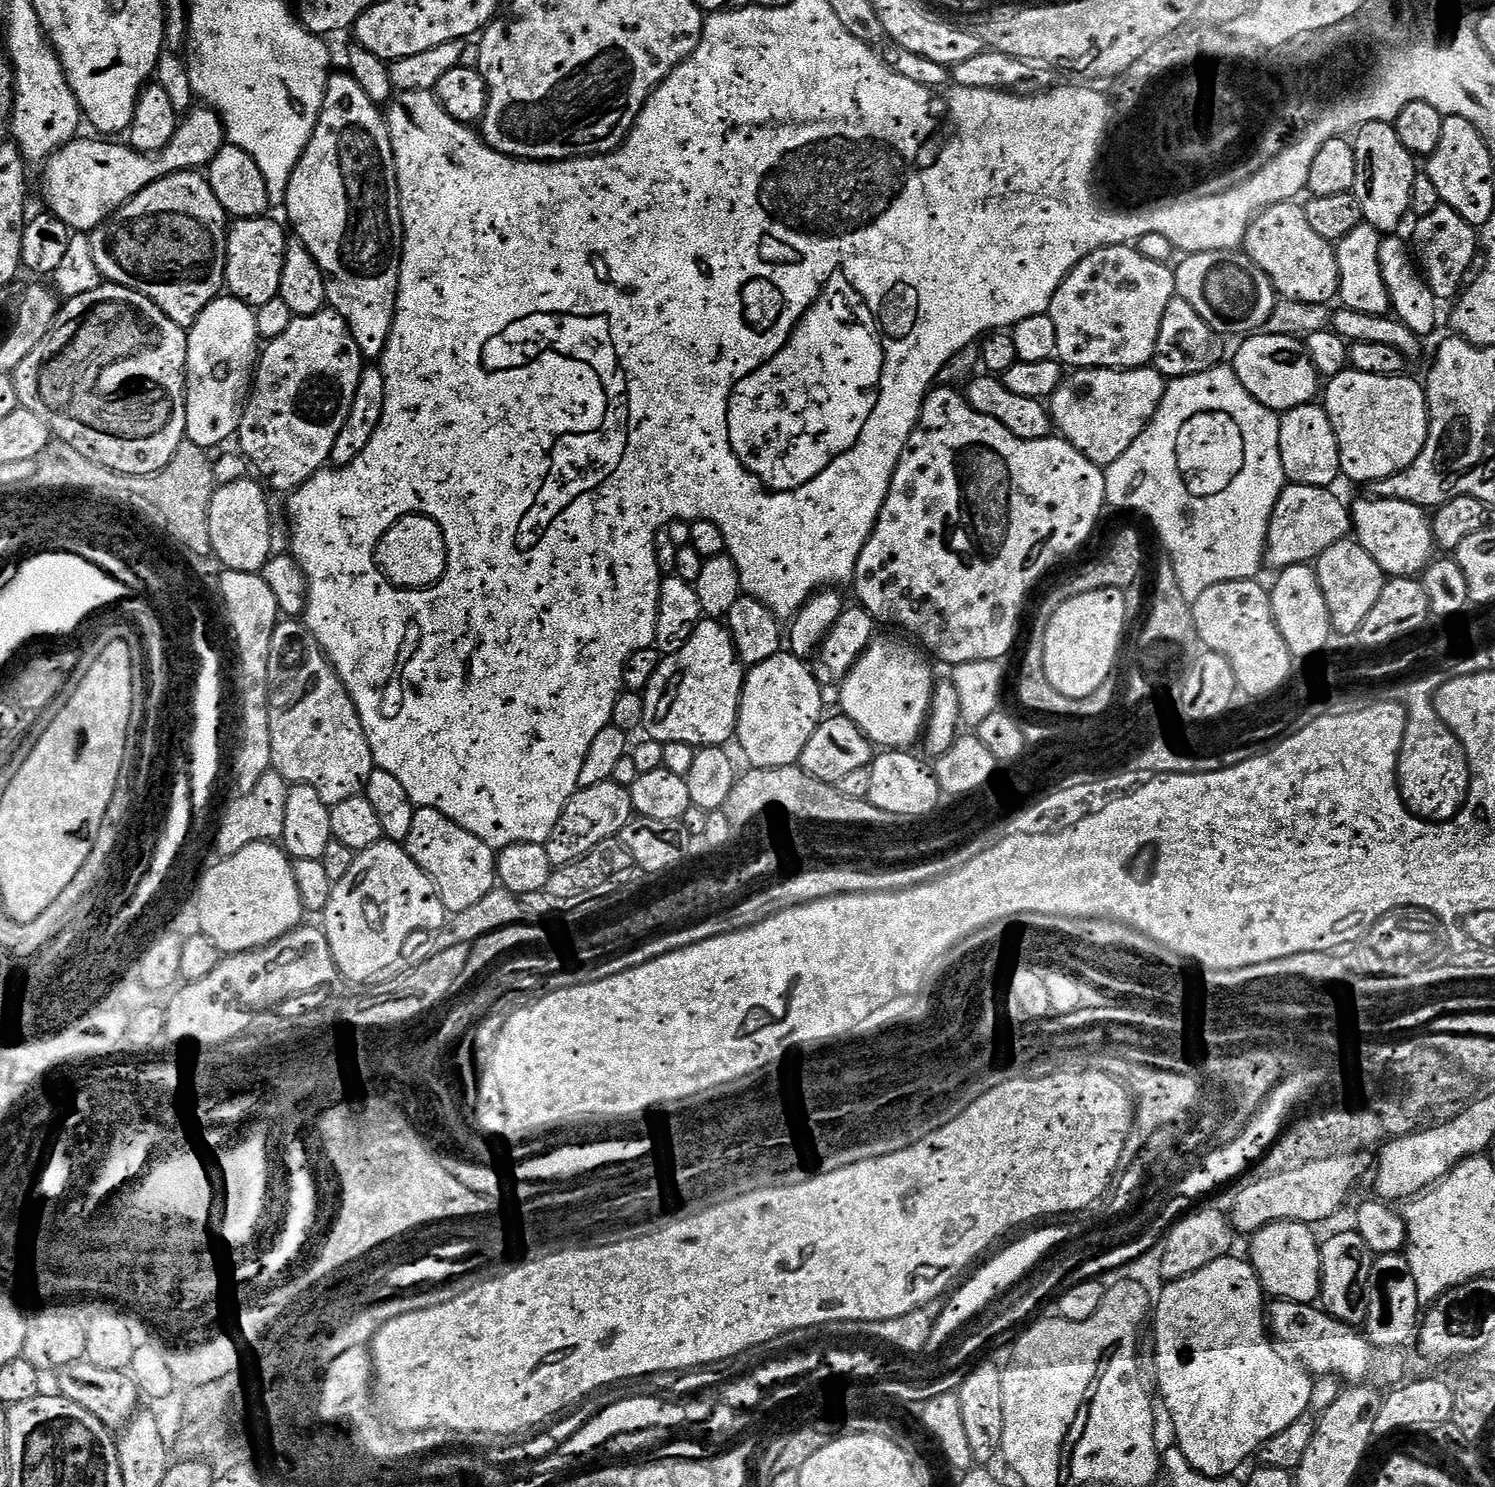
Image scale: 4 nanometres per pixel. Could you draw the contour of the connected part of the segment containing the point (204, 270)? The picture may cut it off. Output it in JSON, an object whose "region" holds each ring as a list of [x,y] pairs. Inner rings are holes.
{"region":[[[199,171],[176,172],[146,186],[113,214],[107,224],[90,233],[94,262],[105,281],[121,284],[154,302],[185,330],[191,328],[211,300],[225,291],[230,217]]]}

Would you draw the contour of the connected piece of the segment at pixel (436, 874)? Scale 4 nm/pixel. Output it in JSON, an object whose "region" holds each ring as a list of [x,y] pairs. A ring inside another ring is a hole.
{"region":[[[416,808],[414,822],[410,822],[410,834],[402,842],[402,846],[434,882],[445,913],[470,910],[470,906],[482,902],[482,898],[486,898],[486,894],[497,887],[497,853],[486,846],[482,838],[474,838],[470,830],[462,830],[462,826],[458,826],[438,810]]]}

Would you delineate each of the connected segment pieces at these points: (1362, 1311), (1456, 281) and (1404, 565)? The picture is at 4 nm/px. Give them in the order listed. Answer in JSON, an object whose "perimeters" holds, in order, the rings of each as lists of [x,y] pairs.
{"perimeters":[[[[1355,1230],[1336,1232],[1320,1245],[1320,1298],[1323,1311],[1344,1324],[1363,1325],[1366,1318],[1366,1282],[1374,1253]]],[[[1443,202],[1430,214],[1419,217],[1415,223],[1416,229],[1412,232],[1410,248],[1424,280],[1436,295],[1437,301],[1451,301],[1459,297],[1473,271],[1472,263],[1475,260],[1477,263],[1478,260],[1477,229],[1467,224],[1455,210]]],[[[1371,499],[1351,501],[1350,515],[1354,539],[1360,543],[1362,550],[1366,550],[1366,554],[1370,554],[1370,558],[1374,558],[1374,562],[1378,562],[1378,566],[1382,566],[1385,577],[1415,577],[1423,573],[1434,556],[1429,513],[1410,502]]]]}

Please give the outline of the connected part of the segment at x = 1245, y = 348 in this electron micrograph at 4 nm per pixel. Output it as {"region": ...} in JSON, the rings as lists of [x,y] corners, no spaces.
{"region":[[[1268,332],[1249,335],[1241,339],[1239,344],[1240,349],[1237,350],[1236,357],[1230,360],[1230,367],[1238,374],[1242,386],[1246,386],[1246,390],[1250,390],[1250,394],[1258,402],[1262,402],[1262,406],[1283,414],[1291,408],[1313,403],[1317,399],[1322,380],[1314,362],[1308,357],[1303,339]]]}

